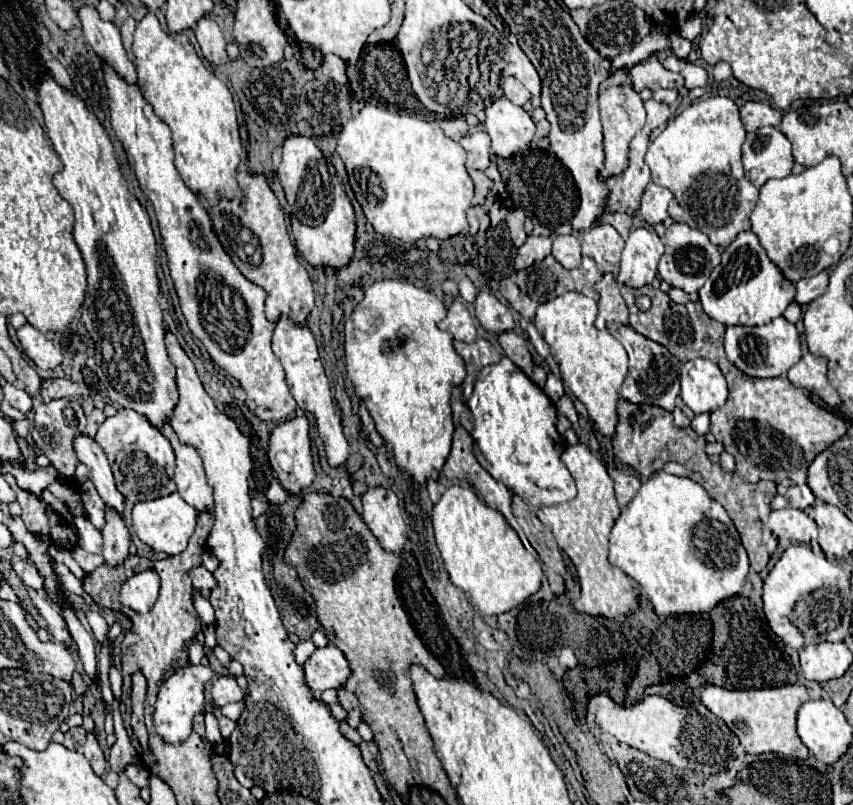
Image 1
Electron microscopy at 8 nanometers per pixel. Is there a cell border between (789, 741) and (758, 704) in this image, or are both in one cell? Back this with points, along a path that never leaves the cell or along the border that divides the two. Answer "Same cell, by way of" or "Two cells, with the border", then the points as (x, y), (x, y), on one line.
Same cell, by way of (770, 725)

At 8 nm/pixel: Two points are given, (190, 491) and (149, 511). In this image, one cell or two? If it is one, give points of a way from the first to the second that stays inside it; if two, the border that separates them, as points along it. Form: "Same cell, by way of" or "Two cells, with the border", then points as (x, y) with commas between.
Two cells, with the border (177, 491), (178, 494), (180, 494), (180, 496), (188, 504), (191, 504), (196, 509), (196, 512), (199, 513)

